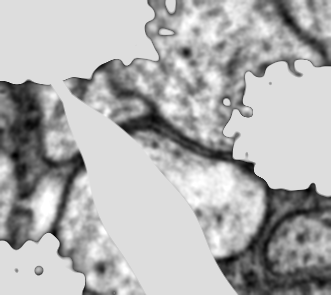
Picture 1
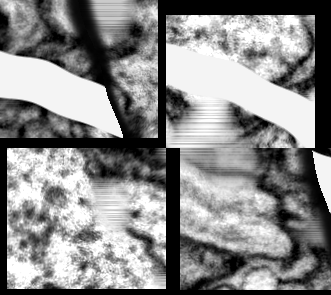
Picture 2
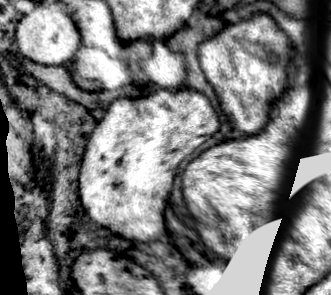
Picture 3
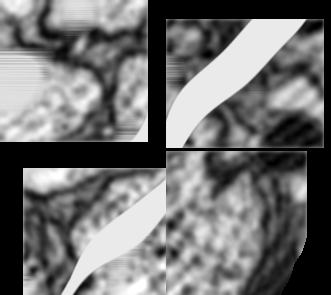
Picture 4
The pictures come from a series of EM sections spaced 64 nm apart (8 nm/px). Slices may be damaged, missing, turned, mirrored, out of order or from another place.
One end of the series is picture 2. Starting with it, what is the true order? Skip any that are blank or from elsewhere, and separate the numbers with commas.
2, 4, 3, 1

